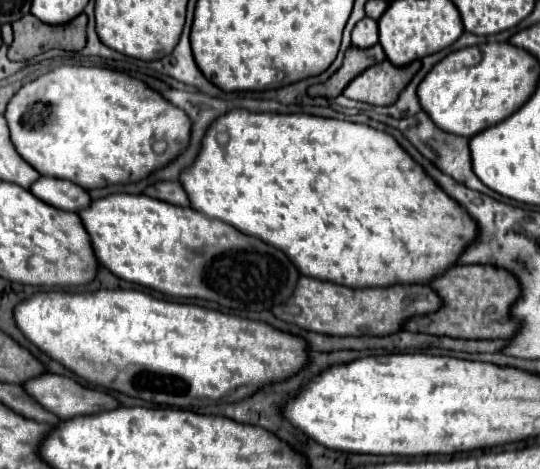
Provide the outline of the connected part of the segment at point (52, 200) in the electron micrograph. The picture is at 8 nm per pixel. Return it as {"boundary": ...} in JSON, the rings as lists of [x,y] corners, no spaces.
{"boundary":[[[40,177],[30,185],[30,191],[46,201],[52,207],[64,209],[64,211],[78,211],[90,203],[90,197],[86,189],[78,187],[72,181],[66,179],[54,179],[54,177]]]}

